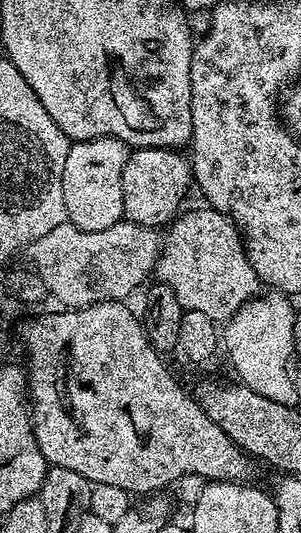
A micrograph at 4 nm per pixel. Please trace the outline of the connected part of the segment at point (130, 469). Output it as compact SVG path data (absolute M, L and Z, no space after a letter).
M108 299L95 305L74 307L72 309L57 309L54 315L37 315L29 319L21 327L21 343L29 350L29 363L27 362L27 395L31 400L31 414L33 416L33 432L35 441L39 441L39 449L43 453L46 464L63 469L72 469L87 477L87 481L96 486L115 485L115 489L123 489L130 496L149 495L152 491L161 491L164 487L172 488L187 473L195 473L206 481L214 479L231 479L234 481L248 480L250 456L241 448L235 446L231 437L203 413L192 394L185 392L185 387L165 368L162 352L157 351L145 332L144 322L133 316L133 311L124 302Z

